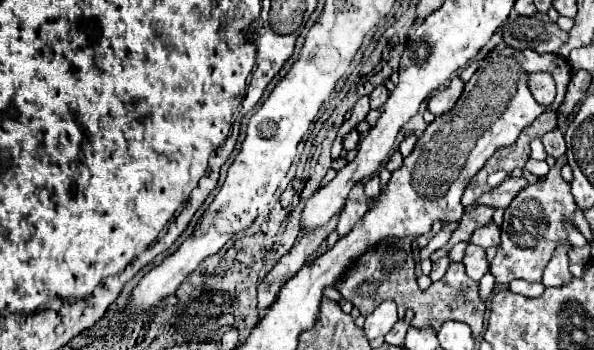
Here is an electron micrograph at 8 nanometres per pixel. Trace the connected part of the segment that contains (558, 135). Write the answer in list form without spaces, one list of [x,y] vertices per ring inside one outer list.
[[[554,129],[550,133],[546,133],[542,137],[542,143],[544,143],[544,149],[548,155],[552,157],[562,157],[566,153],[566,141],[564,141],[564,133],[560,129]]]

